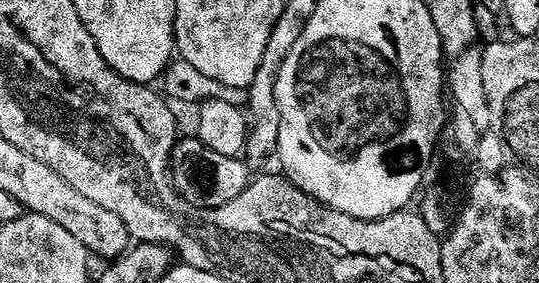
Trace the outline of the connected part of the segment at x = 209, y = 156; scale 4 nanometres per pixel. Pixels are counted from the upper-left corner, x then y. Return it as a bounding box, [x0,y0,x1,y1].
[171,136,251,210]

